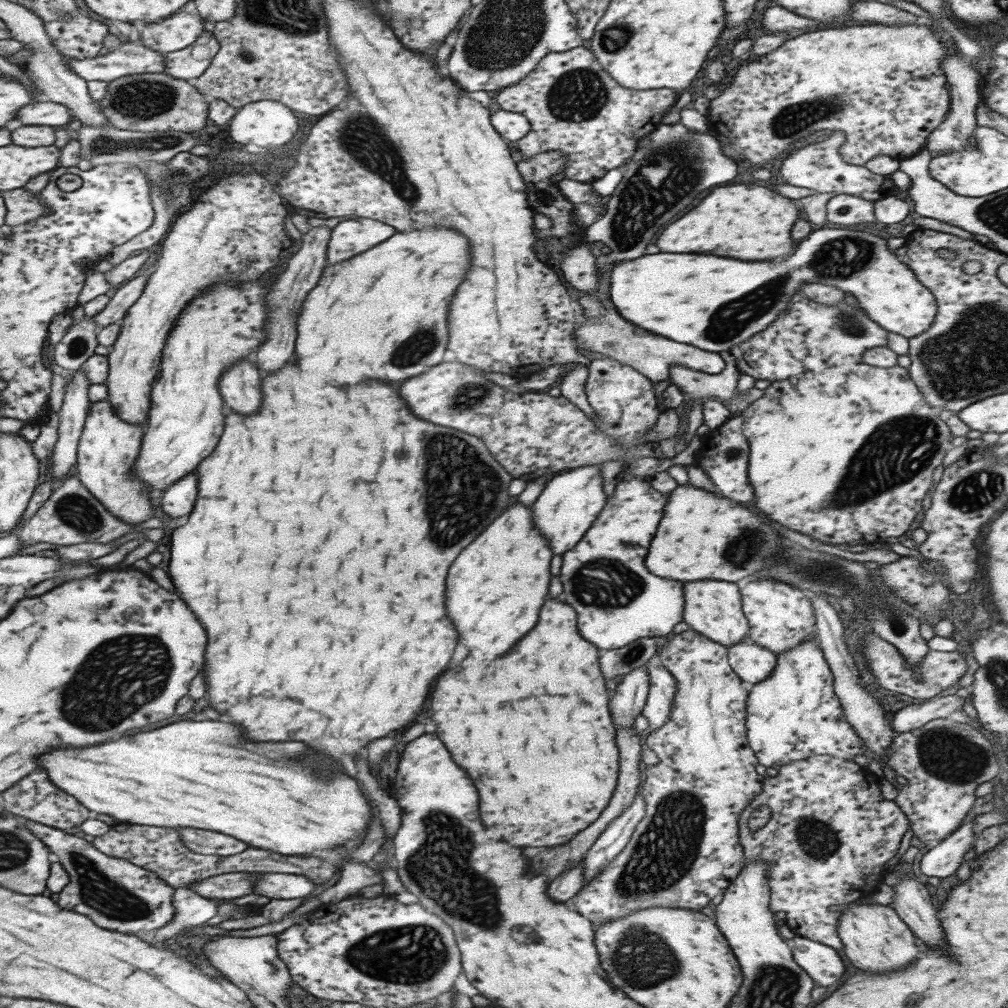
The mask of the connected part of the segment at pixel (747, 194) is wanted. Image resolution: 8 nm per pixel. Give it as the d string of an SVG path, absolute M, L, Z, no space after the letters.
M723 186L711 190L693 210L661 230L655 246L659 252L711 254L745 262L773 260L791 254L793 240L789 238L789 230L795 220L797 208L789 198L761 186Z

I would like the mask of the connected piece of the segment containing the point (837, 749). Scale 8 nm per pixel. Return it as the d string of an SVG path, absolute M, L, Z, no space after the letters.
M813 640L779 654L771 676L751 688L745 704L749 750L767 770L779 770L781 766L801 762L811 756L853 760L869 752L865 740L847 720L841 700L833 690L833 672L823 658L823 652L815 648Z

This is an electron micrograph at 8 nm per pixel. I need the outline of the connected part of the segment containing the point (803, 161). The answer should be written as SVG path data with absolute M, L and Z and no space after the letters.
M841 132L831 134L827 140L823 142L815 142L809 144L805 148L793 150L787 154L787 158L781 162L779 168L779 176L783 178L785 184L791 186L799 186L799 188L811 188L817 190L819 194L847 194L847 196L855 196L861 200L883 200L889 196L895 196L895 186L891 182L891 176L879 176L869 172L865 166L853 166L843 162L843 158L839 156L839 148L843 146L845 138Z

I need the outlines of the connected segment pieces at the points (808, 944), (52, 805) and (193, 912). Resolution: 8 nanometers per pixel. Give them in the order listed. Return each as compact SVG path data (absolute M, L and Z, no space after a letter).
M795 936L793 940L789 940L789 948L797 966L801 966L807 976L819 986L835 984L845 970L845 964L837 956L837 950L821 942Z
M39 770L29 772L25 778L21 778L21 782L17 782L9 790L1 792L1 798L3 798L5 814L11 814L11 816L21 818L21 820L31 820L31 822L37 822L41 826L49 826L49 828L55 828L55 830L81 826L87 820L87 814L89 814L89 810L81 802L77 802L73 796L67 796L59 788L55 788L47 780L45 772L41 774Z
M177 888L173 892L171 902L173 902L173 908L175 908L175 916L173 916L171 922L167 922L155 934L155 940L151 944L161 944L165 938L171 938L171 936L179 934L187 926L205 924L209 918L217 916L217 908L223 902L229 902L233 906L249 906L249 904L265 906L269 902L269 898L267 896L259 896L259 894L243 894L243 896L231 898L231 900L207 900L207 898L201 898L199 894L195 894L191 890Z

